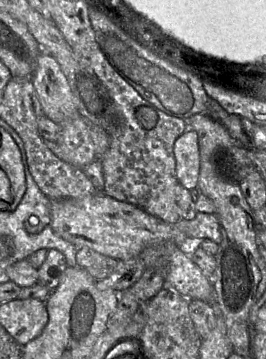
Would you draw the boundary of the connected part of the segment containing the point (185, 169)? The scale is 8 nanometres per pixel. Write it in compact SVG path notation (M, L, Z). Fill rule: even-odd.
M185 130L174 142L176 177L182 187L192 190L198 185L200 155L197 133Z

